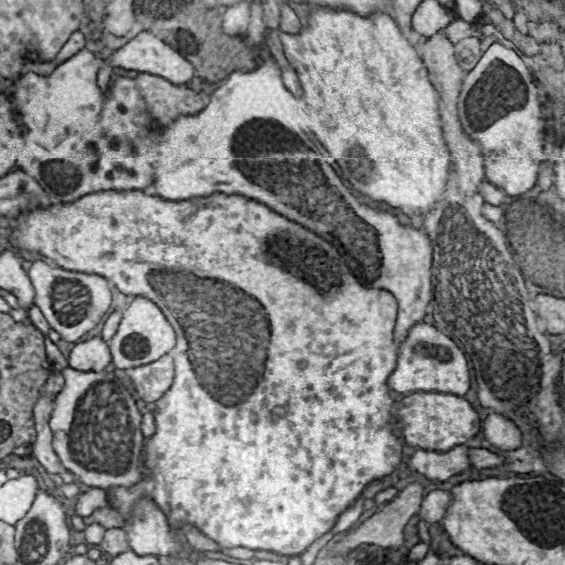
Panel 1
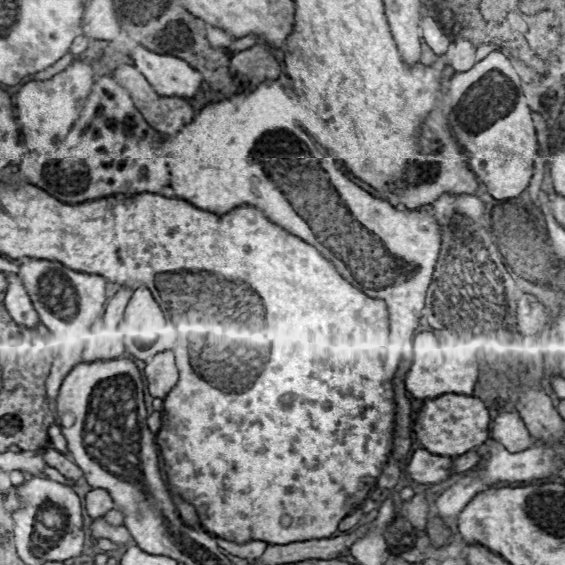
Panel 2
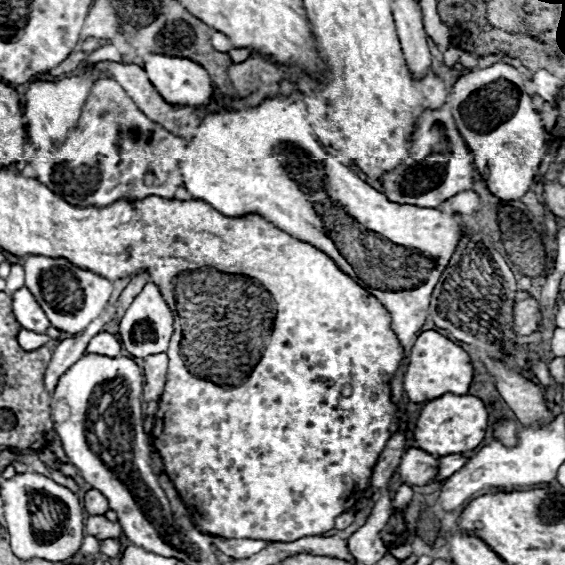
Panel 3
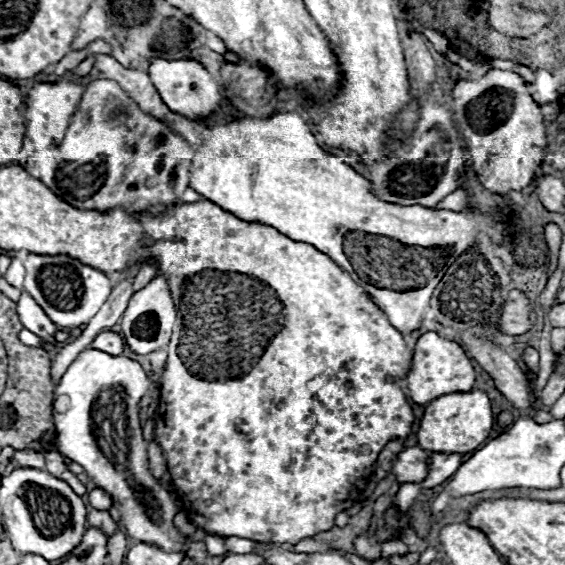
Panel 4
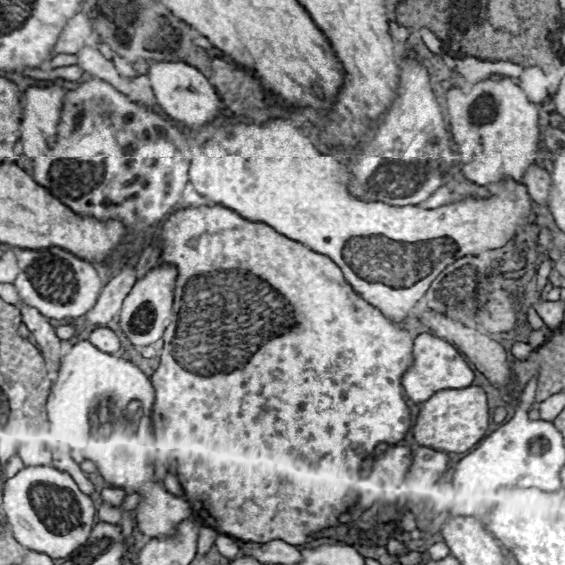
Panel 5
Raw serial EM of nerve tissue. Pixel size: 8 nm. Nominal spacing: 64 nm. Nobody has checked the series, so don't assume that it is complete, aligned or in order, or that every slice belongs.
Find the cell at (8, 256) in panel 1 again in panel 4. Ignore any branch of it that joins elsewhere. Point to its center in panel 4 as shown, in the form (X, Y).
(35, 318)

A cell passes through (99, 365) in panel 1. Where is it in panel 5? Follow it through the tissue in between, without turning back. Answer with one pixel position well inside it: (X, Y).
(105, 340)

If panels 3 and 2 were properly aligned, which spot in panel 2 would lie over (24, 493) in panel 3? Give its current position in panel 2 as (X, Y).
(29, 493)

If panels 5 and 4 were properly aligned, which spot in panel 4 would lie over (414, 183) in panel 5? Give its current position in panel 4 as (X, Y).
(421, 184)

